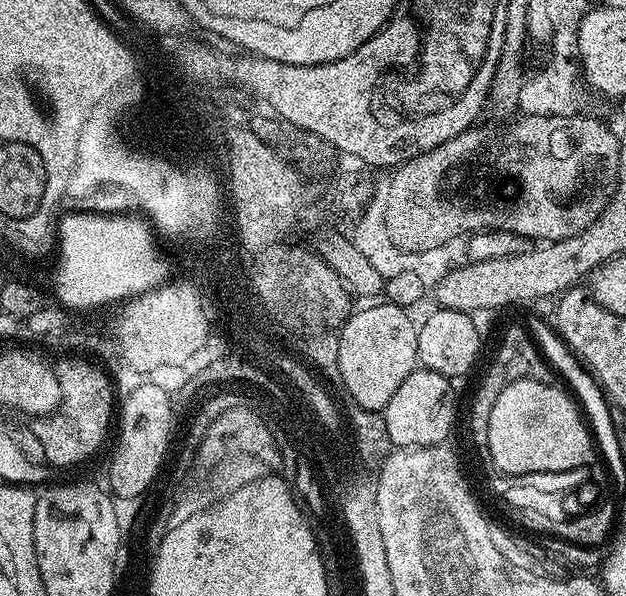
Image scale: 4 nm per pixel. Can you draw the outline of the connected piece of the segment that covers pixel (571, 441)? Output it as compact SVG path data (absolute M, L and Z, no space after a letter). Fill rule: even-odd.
M516 381L499 391L487 427L487 445L495 467L501 473L505 474L508 469L565 469L565 465L581 465L581 461L589 458L589 449L595 442L586 418L578 402L564 388L557 388L556 384Z

